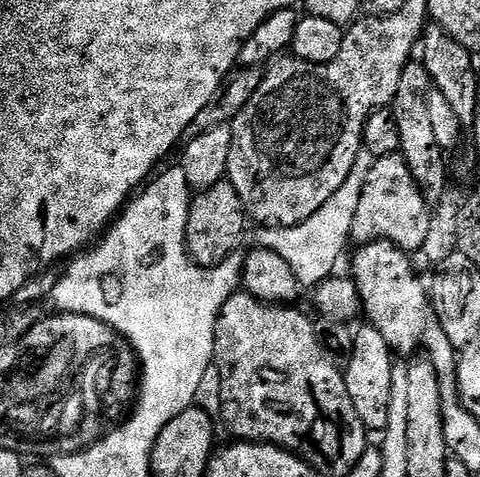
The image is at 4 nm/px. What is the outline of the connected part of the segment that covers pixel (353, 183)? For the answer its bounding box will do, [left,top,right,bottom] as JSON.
[257,148,374,282]

